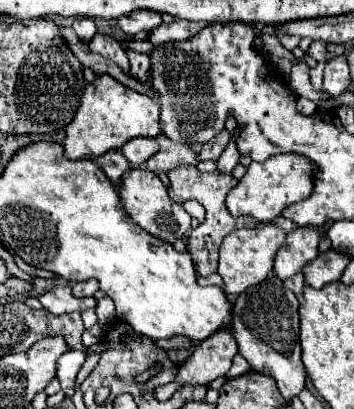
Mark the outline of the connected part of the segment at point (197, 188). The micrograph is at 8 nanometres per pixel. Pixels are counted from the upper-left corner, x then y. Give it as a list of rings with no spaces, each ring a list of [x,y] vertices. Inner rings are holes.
[[[179,167],[179,169],[175,169],[175,171],[169,173],[169,179],[171,179],[171,187],[169,187],[171,199],[175,199],[177,203],[185,203],[187,199],[195,199],[195,201],[199,201],[205,207],[205,221],[197,229],[191,231],[191,235],[187,239],[187,251],[191,253],[191,259],[193,259],[197,275],[209,277],[211,273],[217,271],[219,245],[221,245],[223,237],[229,235],[235,229],[241,229],[241,227],[253,229],[257,225],[257,221],[253,217],[233,217],[227,211],[225,197],[237,185],[237,179],[233,175],[229,175],[229,173],[215,171],[215,173],[201,175],[195,167]]]

